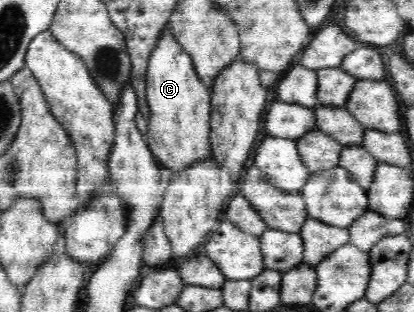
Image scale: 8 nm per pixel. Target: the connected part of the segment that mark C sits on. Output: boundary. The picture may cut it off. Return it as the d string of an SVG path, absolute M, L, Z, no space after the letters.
M169 25L163 28L157 47L149 58L145 76L145 95L151 111L147 140L159 164L178 173L192 164L211 158L211 89L194 73L189 54L174 40Z

